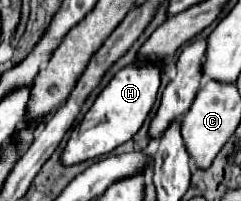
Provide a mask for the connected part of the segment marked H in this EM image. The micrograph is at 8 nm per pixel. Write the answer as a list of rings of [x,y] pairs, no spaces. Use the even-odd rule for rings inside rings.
[[[133,61],[125,69],[121,69],[109,85],[99,93],[93,107],[85,113],[81,123],[77,123],[71,131],[71,137],[61,153],[61,165],[77,165],[87,159],[103,157],[111,153],[115,147],[129,141],[147,119],[161,83],[161,65],[147,61]]]

